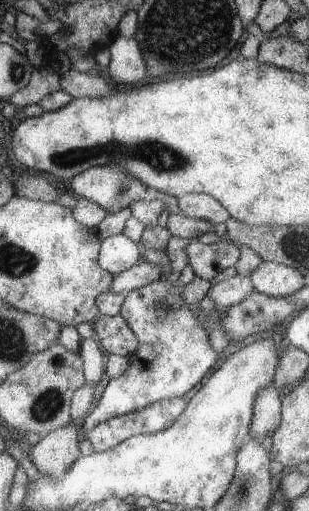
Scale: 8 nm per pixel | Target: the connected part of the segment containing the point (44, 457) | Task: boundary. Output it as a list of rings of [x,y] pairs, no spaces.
[[[70,421],[43,437],[35,438],[29,456],[42,474],[58,479],[70,469],[81,456],[78,448],[79,431],[79,424]]]

